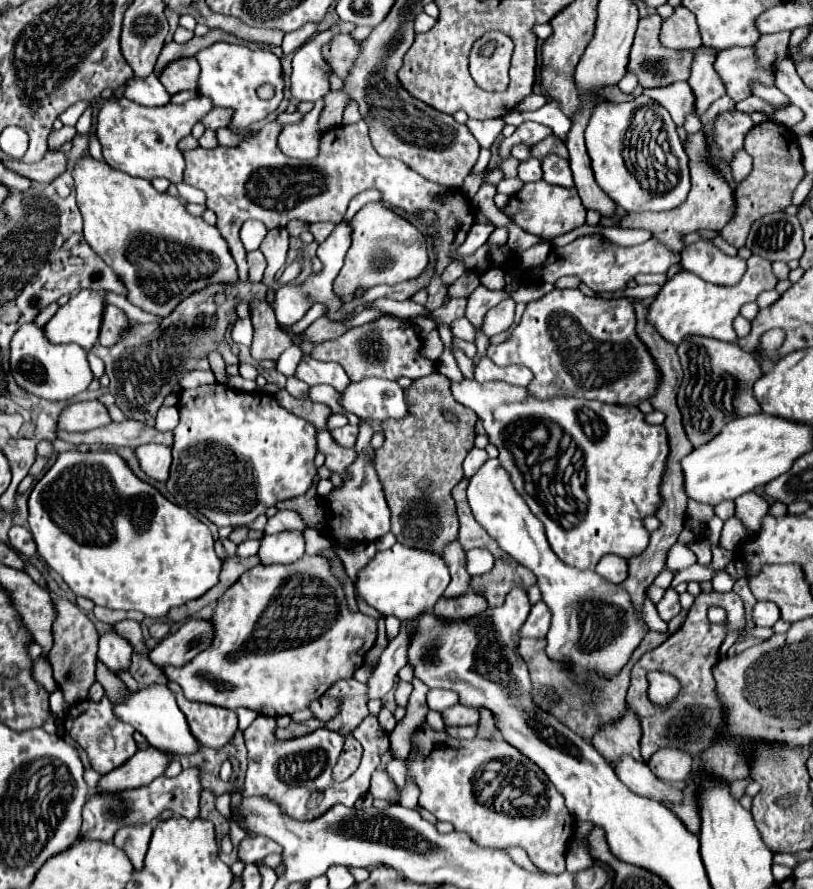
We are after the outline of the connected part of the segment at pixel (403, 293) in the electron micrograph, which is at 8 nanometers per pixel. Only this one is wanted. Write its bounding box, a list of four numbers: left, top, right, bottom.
[342,259,436,312]

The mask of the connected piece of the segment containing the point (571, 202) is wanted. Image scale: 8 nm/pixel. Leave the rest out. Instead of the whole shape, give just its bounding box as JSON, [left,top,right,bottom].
[504,180,586,238]

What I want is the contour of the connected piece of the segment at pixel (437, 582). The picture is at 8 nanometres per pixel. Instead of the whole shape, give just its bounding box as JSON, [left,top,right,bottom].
[356,542,450,620]

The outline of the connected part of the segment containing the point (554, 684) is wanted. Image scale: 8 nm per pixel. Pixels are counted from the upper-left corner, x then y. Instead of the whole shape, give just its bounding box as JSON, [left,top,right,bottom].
[518,631,669,738]

